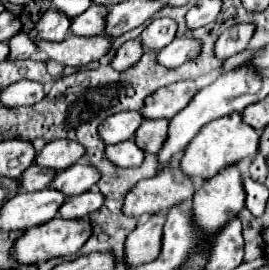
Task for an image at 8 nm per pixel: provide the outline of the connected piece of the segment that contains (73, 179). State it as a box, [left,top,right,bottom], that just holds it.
[48,161,100,197]

